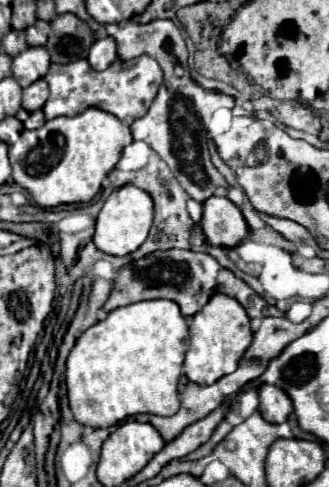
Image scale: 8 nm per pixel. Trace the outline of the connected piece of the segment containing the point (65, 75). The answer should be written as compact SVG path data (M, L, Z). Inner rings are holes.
M150 56L132 58L132 62L114 62L102 72L92 70L86 60L76 60L64 66L50 64L50 70L44 80L50 86L50 98L42 108L46 120L58 116L76 116L86 108L100 108L120 120L134 120L144 116L150 102L154 100L158 86L162 84L162 70Z

